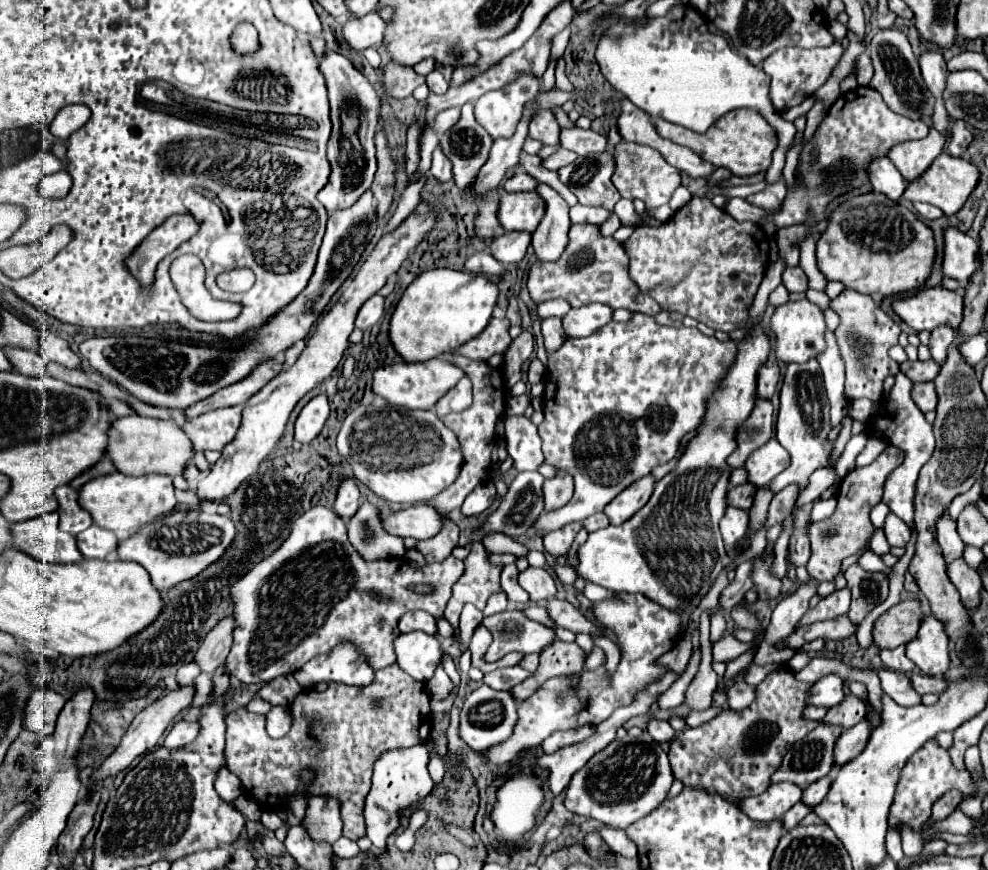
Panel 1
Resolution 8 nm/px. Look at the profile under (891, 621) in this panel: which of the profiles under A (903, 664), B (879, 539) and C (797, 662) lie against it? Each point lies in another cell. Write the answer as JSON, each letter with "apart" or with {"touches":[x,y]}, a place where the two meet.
{"A":{"touches":[894,647]},"B":"apart","C":"apart"}

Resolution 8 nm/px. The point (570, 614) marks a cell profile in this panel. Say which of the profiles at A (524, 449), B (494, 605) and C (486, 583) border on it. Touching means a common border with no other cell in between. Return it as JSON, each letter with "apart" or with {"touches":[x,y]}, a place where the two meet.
{"A":"apart","B":"apart","C":"apart"}

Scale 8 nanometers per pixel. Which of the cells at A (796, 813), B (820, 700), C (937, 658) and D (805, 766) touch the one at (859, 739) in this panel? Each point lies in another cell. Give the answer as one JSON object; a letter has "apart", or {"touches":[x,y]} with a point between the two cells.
{"A":"apart","B":"apart","C":"apart","D":{"touches":[833,750]}}

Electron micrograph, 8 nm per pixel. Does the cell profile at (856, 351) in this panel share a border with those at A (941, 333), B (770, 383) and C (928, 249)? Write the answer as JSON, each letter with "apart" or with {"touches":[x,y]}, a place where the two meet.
{"A":"apart","B":"apart","C":{"touches":[858,292]}}

